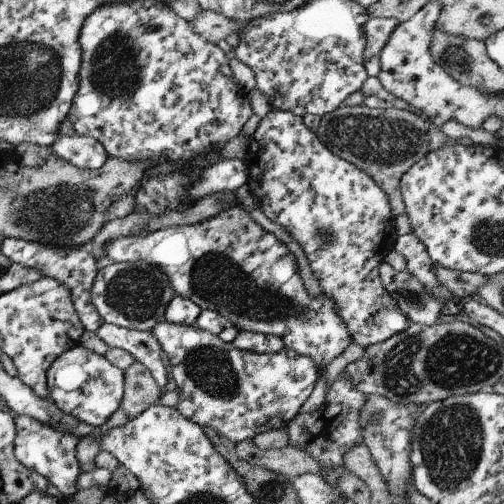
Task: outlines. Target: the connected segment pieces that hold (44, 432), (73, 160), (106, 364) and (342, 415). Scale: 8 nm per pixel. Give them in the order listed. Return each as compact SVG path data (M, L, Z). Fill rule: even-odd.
M26 414L14 415L17 424L17 436L15 452L17 459L26 468L36 470L38 474L48 479L51 490L63 498L74 496L79 489L77 486L78 476L82 476L82 468L76 458L76 445L80 438L70 432L58 432L58 428L50 428L50 424L42 424Z
M59 135L51 146L53 153L80 169L100 168L109 155L100 142L92 137Z
M81 344L66 351L66 356L58 357L58 364L50 368L50 399L63 413L70 414L80 422L90 426L100 426L121 408L124 402L125 370Z
M340 373L330 384L330 390L325 395L325 401L320 410L301 414L287 424L290 445L308 452L312 458L320 462L321 475L332 488L339 488L338 478L346 469L344 466L346 452L364 443L360 424L360 410L364 408L364 404L366 404L366 395L354 388L349 374Z

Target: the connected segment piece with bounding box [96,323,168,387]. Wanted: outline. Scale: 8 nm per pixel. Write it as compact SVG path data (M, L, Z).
M104 323L96 331L96 334L109 346L126 350L135 360L144 364L160 387L168 382L168 370L162 362L162 346L154 338L152 332L140 332L112 323Z

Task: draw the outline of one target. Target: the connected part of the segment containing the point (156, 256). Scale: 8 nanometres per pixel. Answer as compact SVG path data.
M234 206L220 214L189 225L169 226L153 233L142 233L133 237L120 236L106 242L104 252L115 263L144 260L161 268L170 276L176 296L190 298L201 310L208 309L221 313L230 325L239 331L274 334L285 341L285 348L302 356L310 356L318 366L325 368L336 356L340 356L352 343L349 328L336 312L336 304L323 294L314 298L302 282L298 272L297 257L283 243L273 239L257 221L242 207Z

